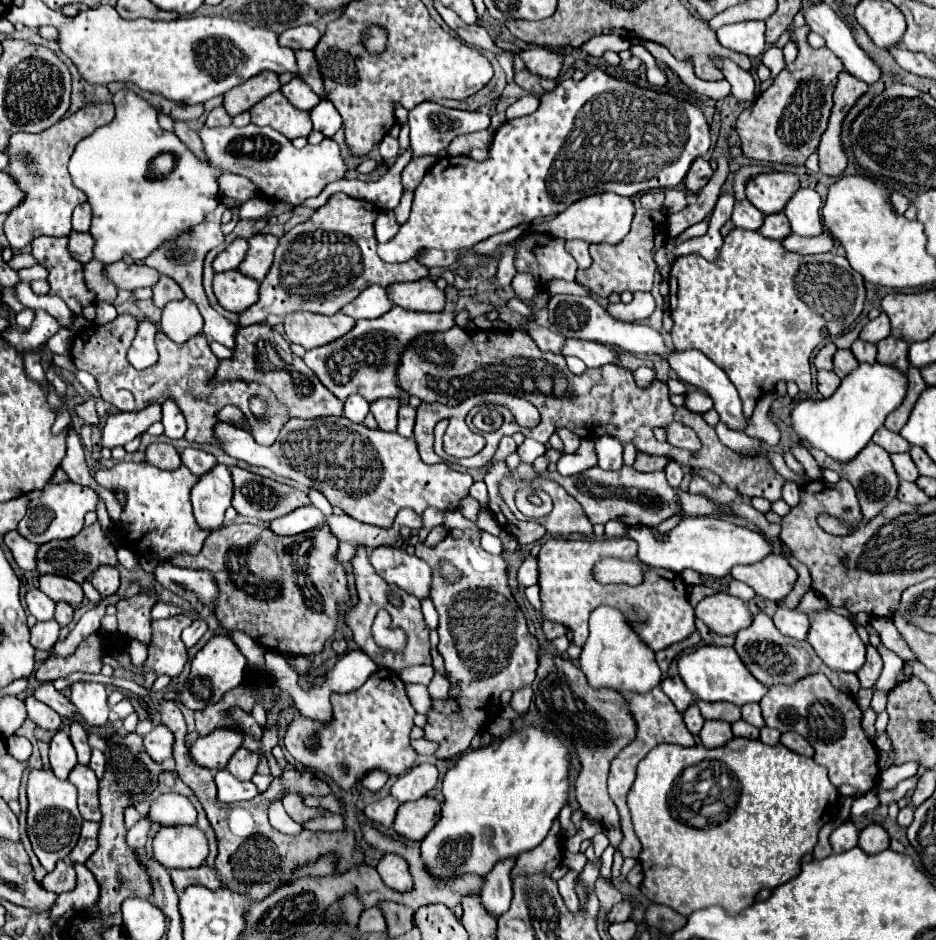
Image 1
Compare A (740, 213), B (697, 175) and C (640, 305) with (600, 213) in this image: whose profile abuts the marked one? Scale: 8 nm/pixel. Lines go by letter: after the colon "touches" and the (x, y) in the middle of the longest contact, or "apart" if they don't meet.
A: apart
B: apart
C: apart

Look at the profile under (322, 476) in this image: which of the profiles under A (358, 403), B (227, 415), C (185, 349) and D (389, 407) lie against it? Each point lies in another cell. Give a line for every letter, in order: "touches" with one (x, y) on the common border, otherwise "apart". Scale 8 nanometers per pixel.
A: touches (351, 420)
B: touches (228, 422)
C: touches (256, 440)
D: touches (384, 430)

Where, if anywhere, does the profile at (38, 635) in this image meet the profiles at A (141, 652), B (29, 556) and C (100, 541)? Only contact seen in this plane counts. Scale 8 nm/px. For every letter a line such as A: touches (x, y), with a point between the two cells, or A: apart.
A: apart
B: apart
C: apart

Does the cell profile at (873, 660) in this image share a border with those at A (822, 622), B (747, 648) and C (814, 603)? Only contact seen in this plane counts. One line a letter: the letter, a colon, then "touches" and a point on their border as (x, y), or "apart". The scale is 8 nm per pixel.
A: touches (865, 659)
B: touches (858, 680)
C: apart

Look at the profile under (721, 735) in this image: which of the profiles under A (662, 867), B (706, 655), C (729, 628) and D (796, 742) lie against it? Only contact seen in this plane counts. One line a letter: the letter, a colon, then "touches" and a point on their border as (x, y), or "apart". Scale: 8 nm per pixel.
A: touches (713, 747)
B: apart
C: apart
D: apart

